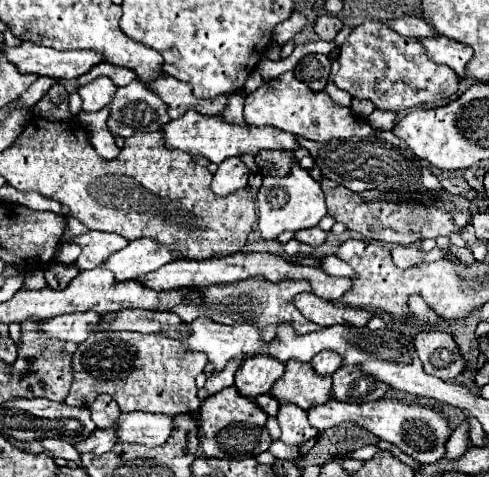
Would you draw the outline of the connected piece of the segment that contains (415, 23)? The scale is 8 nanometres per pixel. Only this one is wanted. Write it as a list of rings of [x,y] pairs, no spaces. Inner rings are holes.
[[[402,16],[396,20],[380,20],[382,24],[386,24],[388,28],[392,28],[394,32],[398,32],[400,36],[410,36],[410,38],[426,38],[426,36],[436,36],[432,28],[426,26],[426,22],[422,18],[414,18],[414,16]]]

